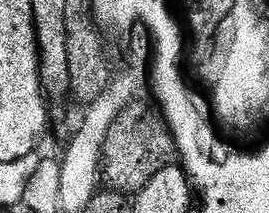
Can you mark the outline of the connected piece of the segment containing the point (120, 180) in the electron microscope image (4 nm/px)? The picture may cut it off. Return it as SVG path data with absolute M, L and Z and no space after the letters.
M132 102L109 126L109 134L105 134L105 146L103 147L103 159L101 161L101 180L110 191L124 194L137 194L152 180L159 171L165 170L165 166L176 163L177 149L175 139L171 133L171 127L163 119L158 107Z

